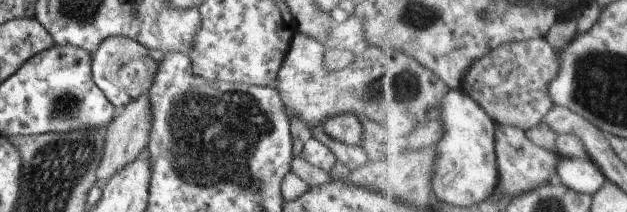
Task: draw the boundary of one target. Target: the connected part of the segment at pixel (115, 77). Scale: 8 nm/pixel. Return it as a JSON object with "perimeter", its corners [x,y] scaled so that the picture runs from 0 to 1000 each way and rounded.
{"perimeter":[[[199,170],[167,179],[148,255],[145,363],[172,472],[190,519],[220,458],[236,443],[254,335],[252,292],[239,269],[239,245],[219,189]]]}

